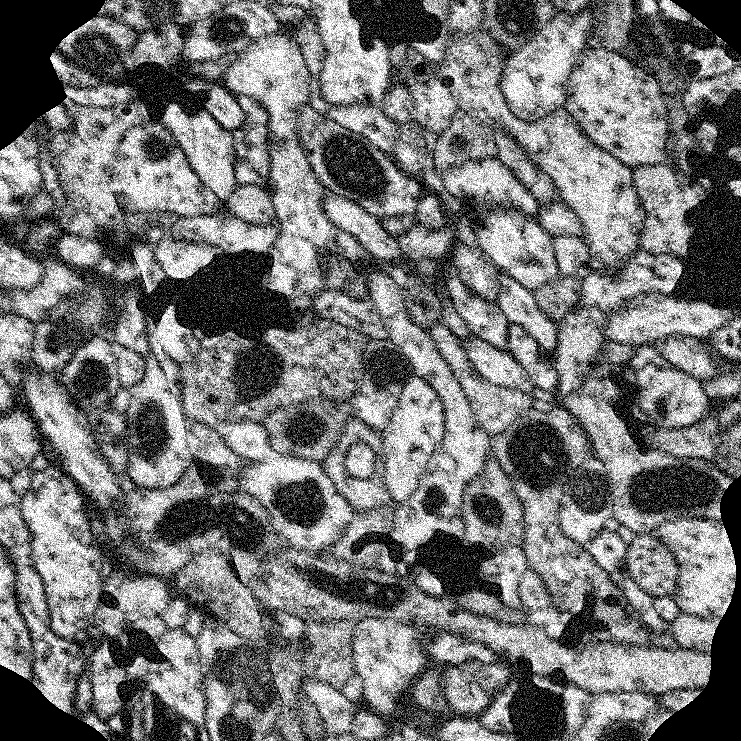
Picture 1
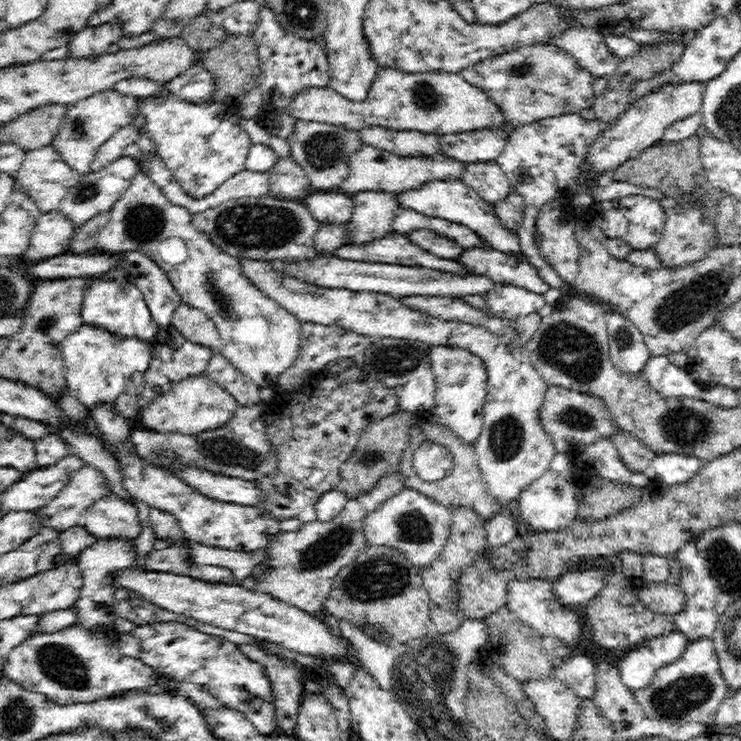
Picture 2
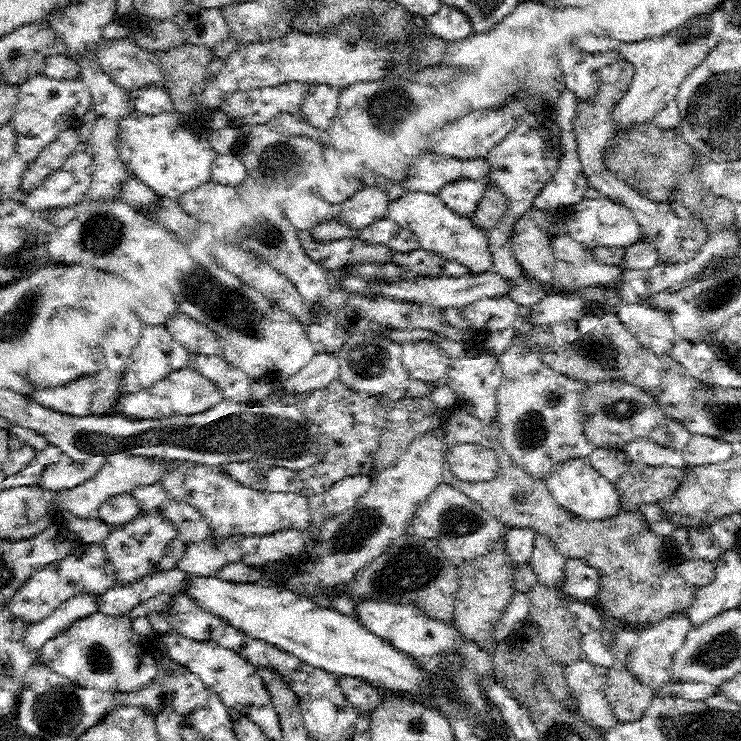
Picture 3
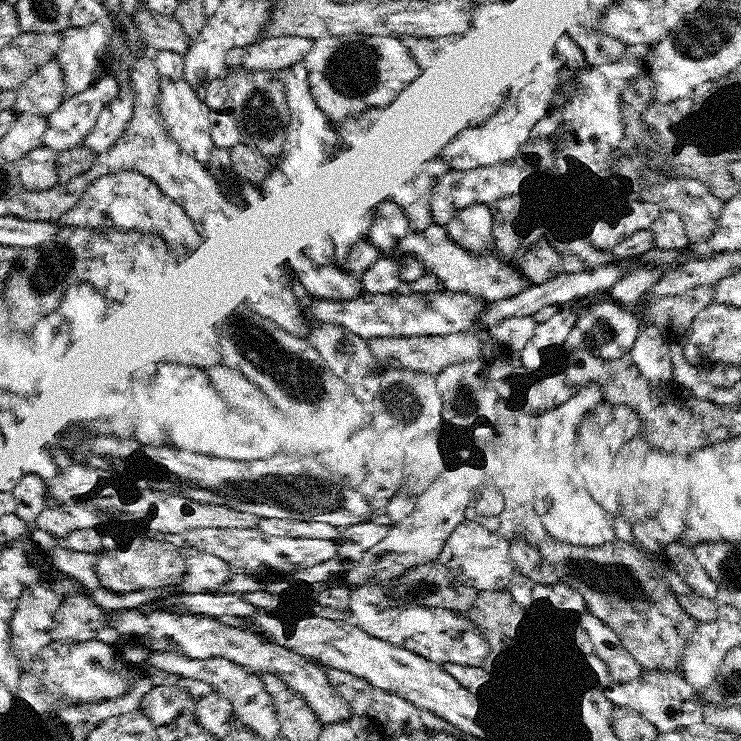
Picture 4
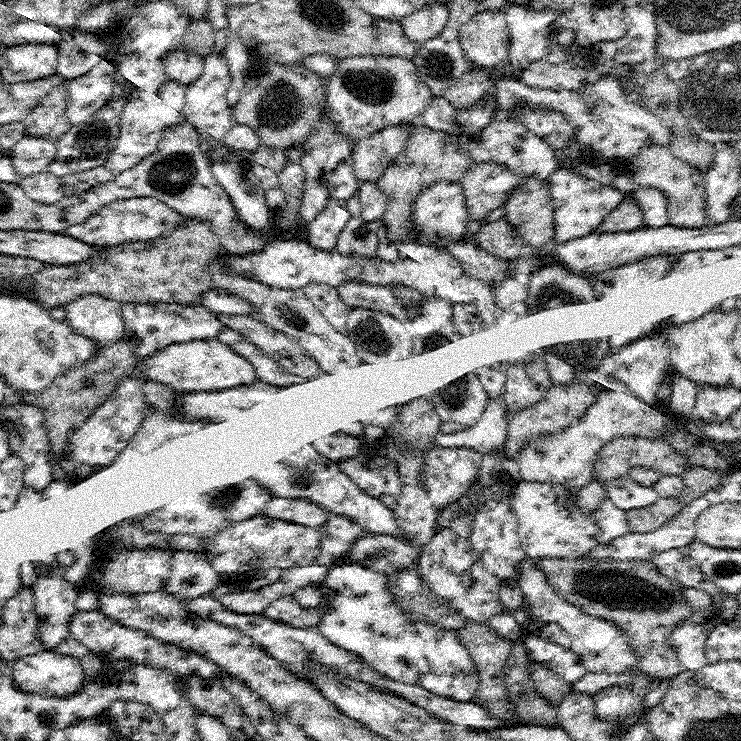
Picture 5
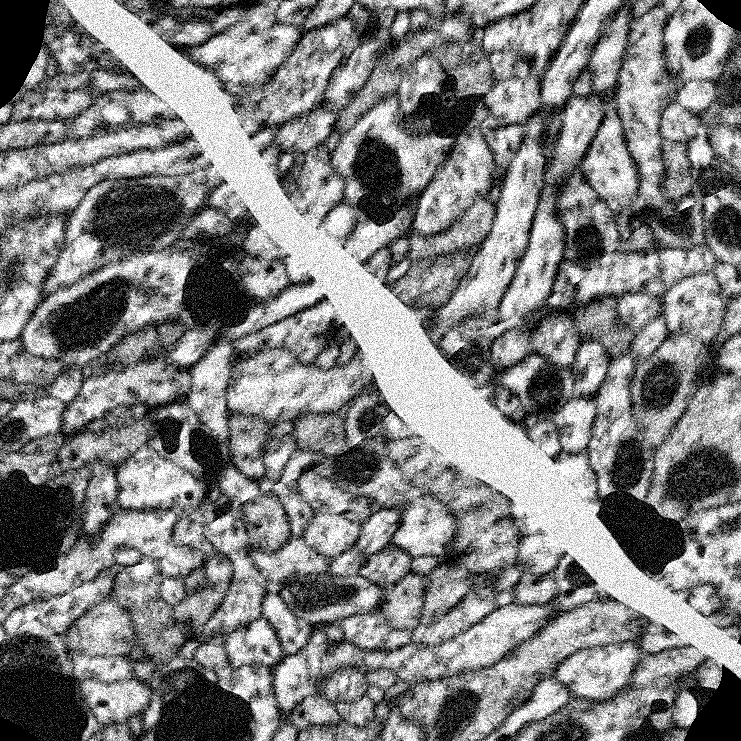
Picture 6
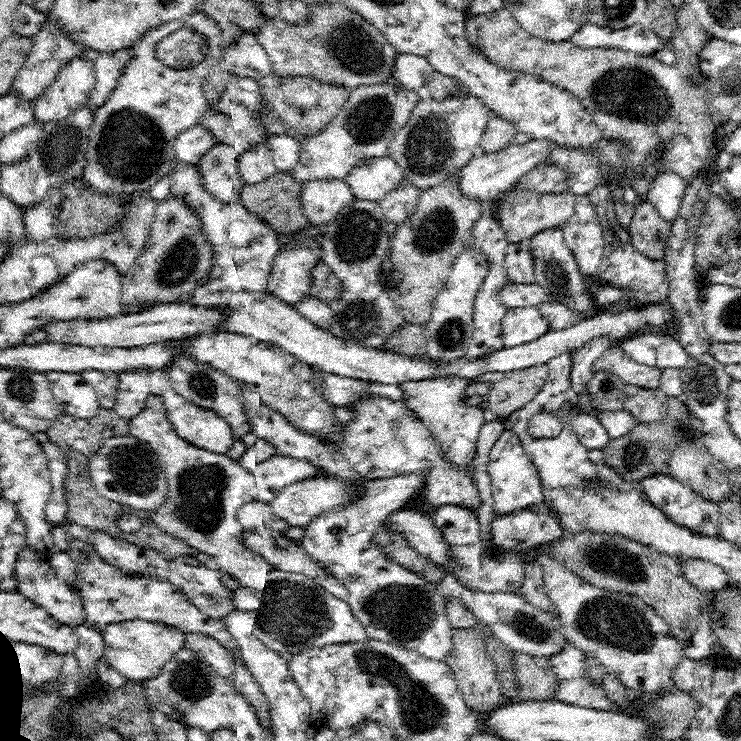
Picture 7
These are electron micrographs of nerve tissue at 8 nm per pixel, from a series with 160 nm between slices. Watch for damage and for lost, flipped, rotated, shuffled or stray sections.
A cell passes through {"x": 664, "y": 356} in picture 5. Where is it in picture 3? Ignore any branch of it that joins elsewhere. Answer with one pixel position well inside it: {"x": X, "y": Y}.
{"x": 698, "y": 360}

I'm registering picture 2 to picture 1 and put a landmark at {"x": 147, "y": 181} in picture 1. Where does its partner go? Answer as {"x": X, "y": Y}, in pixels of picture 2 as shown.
{"x": 107, "y": 367}

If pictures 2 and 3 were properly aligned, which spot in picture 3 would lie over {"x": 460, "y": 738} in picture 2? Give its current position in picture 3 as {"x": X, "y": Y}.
{"x": 500, "y": 722}

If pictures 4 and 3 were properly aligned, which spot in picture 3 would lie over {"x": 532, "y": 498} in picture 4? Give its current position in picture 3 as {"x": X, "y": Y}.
{"x": 524, "y": 467}

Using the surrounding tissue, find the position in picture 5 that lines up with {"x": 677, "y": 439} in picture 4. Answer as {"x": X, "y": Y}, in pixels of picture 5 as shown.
{"x": 705, "y": 472}

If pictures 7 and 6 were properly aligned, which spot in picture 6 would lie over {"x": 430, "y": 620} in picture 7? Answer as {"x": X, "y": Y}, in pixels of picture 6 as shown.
{"x": 60, "y": 343}

